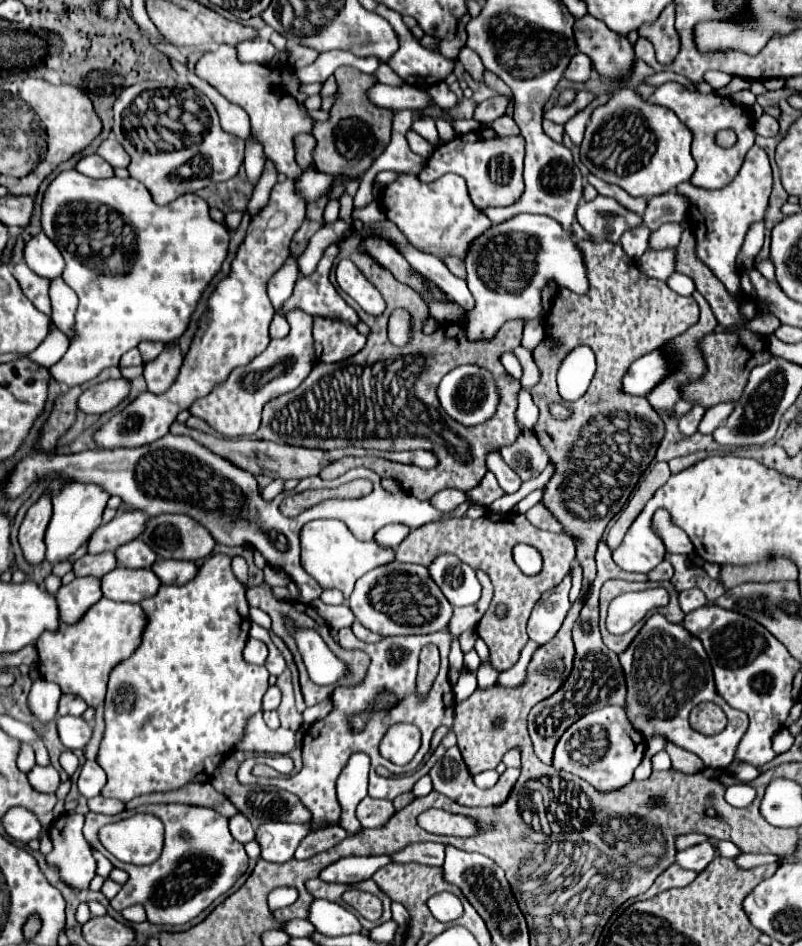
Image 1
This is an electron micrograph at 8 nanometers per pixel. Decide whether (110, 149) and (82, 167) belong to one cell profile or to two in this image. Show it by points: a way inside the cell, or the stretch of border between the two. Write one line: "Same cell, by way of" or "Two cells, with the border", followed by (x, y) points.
Two cells, with the border (97, 154), (103, 157), (103, 159), (106, 159), (114, 168)

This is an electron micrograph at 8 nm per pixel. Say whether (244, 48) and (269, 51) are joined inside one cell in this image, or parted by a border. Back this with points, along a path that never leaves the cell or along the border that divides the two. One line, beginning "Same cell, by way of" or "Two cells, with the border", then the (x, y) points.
Same cell, by way of (256, 51)

